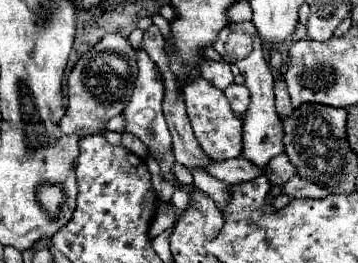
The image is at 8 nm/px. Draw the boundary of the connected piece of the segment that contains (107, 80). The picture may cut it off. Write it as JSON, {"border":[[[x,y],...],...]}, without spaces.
{"border":[[[107,33],[93,49],[89,49],[69,75],[67,115],[59,123],[63,133],[79,133],[81,137],[87,133],[101,133],[111,117],[121,115],[139,73],[137,61],[137,49],[133,49],[129,39],[119,33]]]}

